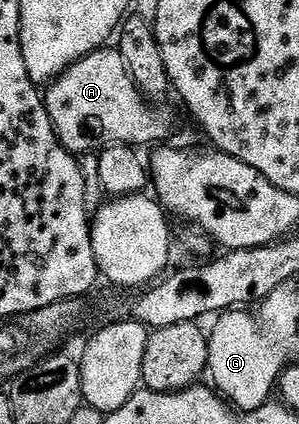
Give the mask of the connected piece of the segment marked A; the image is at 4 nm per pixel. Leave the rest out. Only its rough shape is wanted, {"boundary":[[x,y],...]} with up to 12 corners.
{"boundary":[[116,47],[47,86],[73,155],[155,146],[171,115],[138,91]]}

